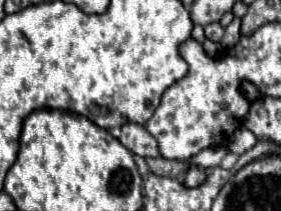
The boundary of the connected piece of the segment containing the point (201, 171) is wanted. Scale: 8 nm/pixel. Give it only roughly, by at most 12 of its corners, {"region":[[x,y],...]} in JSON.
{"region":[[189,166],[181,184],[185,188],[199,188],[207,180],[207,170]]}

